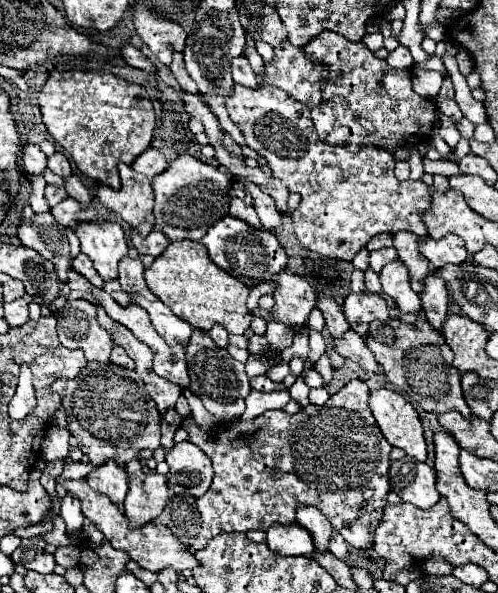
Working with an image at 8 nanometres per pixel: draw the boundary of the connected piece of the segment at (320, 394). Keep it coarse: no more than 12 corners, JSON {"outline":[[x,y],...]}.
{"outline":[[311,388],[311,404],[323,406],[329,400],[327,388]]}

